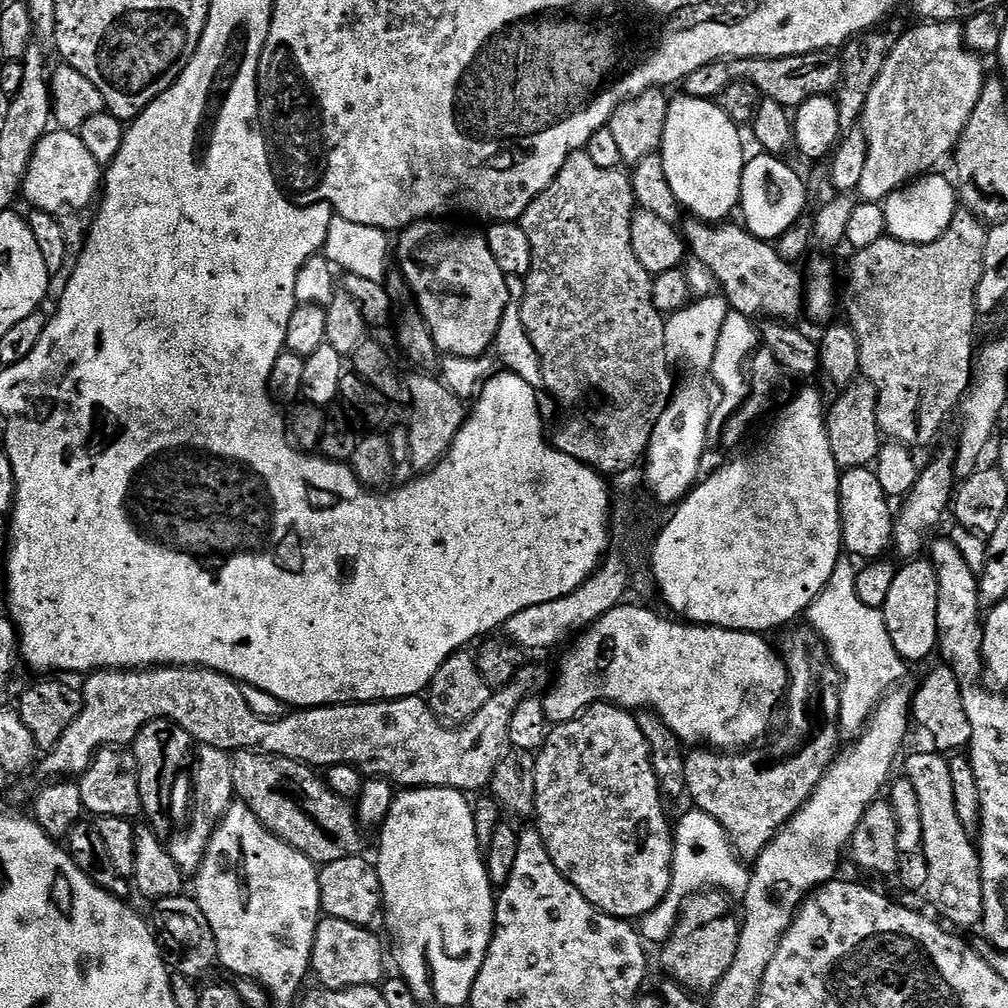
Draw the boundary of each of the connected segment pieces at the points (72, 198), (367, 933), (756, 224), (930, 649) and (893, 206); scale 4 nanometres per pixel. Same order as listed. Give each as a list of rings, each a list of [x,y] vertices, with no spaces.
[[[49,130],[38,142],[24,175],[23,199],[28,199],[33,209],[57,214],[63,207],[73,210],[91,209],[102,192],[102,166],[94,162],[90,150],[76,132]]]
[[[324,916],[314,934],[311,975],[317,976],[328,990],[379,985],[386,976],[384,944],[372,931],[371,927],[363,928],[354,922],[342,922],[342,918]]]
[[[759,154],[745,163],[742,170],[742,190],[739,211],[744,212],[743,227],[760,240],[775,241],[787,228],[801,223],[804,207],[808,204],[808,192],[800,176],[778,156]]]
[[[912,558],[903,564],[896,571],[882,611],[896,652],[906,663],[913,664],[930,657],[931,654],[933,656],[939,647],[938,580],[937,572],[929,559]]]
[[[934,172],[893,191],[883,203],[887,235],[908,244],[929,244],[940,238],[958,211],[958,192],[949,180]]]

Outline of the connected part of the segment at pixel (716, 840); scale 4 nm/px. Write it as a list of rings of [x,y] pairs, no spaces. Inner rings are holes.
[[[692,808],[673,829],[673,852],[670,890],[666,898],[654,910],[639,917],[640,939],[649,945],[667,944],[674,926],[679,922],[684,902],[694,893],[705,888],[719,888],[733,899],[742,900],[749,889],[751,871],[735,852],[732,851],[728,835],[716,819],[704,811]]]

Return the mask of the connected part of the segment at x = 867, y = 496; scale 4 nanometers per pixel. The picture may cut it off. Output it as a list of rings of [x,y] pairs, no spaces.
[[[869,467],[845,469],[839,480],[839,514],[841,545],[855,559],[878,560],[884,550],[891,549],[895,517],[891,501],[885,494],[876,473]]]

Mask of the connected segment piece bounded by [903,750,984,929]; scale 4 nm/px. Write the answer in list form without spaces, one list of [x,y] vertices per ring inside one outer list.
[[[936,750],[916,752],[904,764],[903,775],[914,782],[922,806],[922,838],[928,863],[928,900],[945,916],[949,925],[972,928],[984,918],[980,854],[973,837],[962,830],[958,806],[954,804],[954,781],[950,778],[949,757]]]

